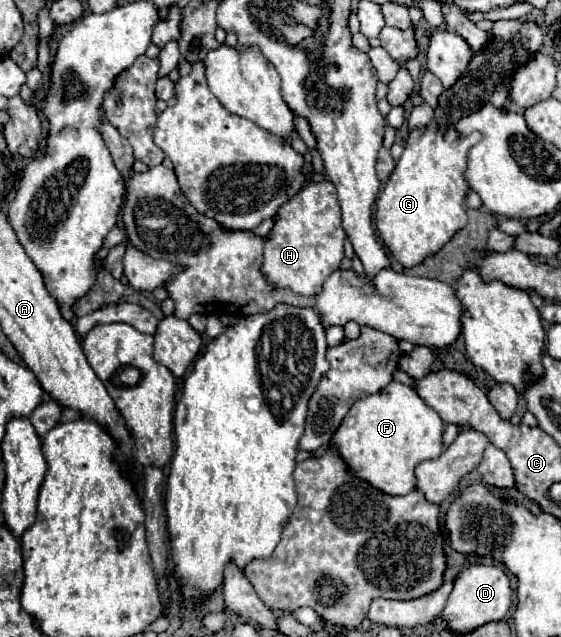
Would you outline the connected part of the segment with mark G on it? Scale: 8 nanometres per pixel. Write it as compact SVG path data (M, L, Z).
M527 17L495 21L489 33L491 41L485 49L473 51L467 75L441 93L433 121L409 131L403 155L377 199L377 231L403 267L413 267L425 257L435 255L467 225L463 201L467 199L469 183L463 173L467 169L469 149L481 139L481 135L459 135L457 121L479 111L483 105L493 105L505 111L509 107L513 73L539 53L545 39L541 25Z

